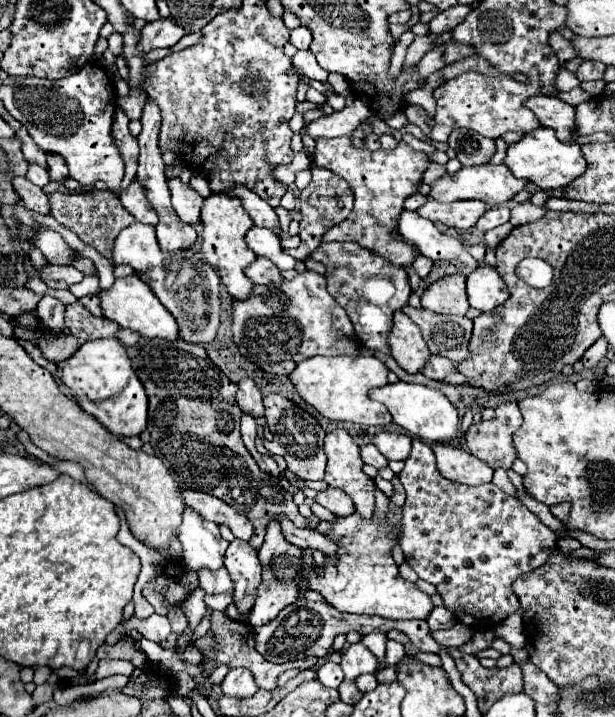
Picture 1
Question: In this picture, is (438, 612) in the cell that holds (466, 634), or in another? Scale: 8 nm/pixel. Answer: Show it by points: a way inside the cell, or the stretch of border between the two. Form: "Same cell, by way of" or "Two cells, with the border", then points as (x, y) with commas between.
Two cells, with the border (432, 632), (438, 630), (451, 629), (451, 627), (456, 622)

